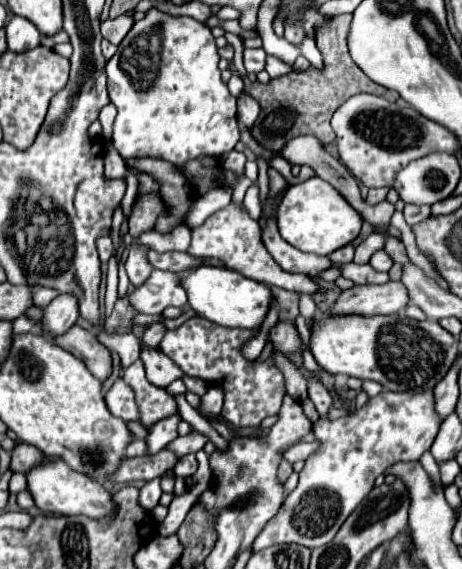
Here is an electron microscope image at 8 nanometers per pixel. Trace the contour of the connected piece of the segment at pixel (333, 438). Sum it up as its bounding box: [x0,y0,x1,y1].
[254,390,442,552]

